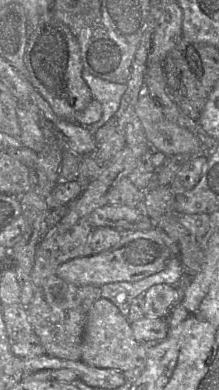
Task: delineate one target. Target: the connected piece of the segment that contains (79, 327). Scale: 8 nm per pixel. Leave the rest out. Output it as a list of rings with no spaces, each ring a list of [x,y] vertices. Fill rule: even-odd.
[[[148,143],[147,146],[125,146],[103,171],[84,187],[82,194],[68,206],[68,213],[50,230],[36,250],[29,278],[33,286],[33,298],[26,311],[33,333],[40,338],[45,354],[49,356],[72,361],[81,359],[87,314],[91,306],[101,298],[99,286],[77,286],[68,283],[57,276],[57,269],[69,260],[93,255],[90,247],[93,227],[89,222],[89,216],[94,210],[108,205],[107,197],[110,190],[121,179],[128,178],[148,149]]]

